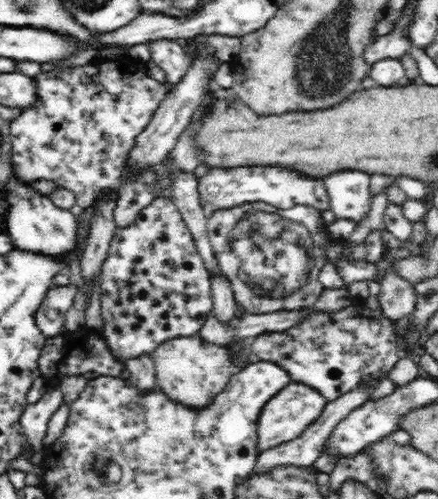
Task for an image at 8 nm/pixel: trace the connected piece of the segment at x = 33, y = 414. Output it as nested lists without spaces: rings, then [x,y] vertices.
[[[51,387],[39,401],[35,403],[27,402],[20,413],[18,422],[23,429],[23,434],[38,451],[36,457],[32,458],[31,461],[34,465],[38,465],[42,461],[42,445],[47,431],[47,424],[51,414],[63,401],[62,399],[63,394],[59,387]]]

